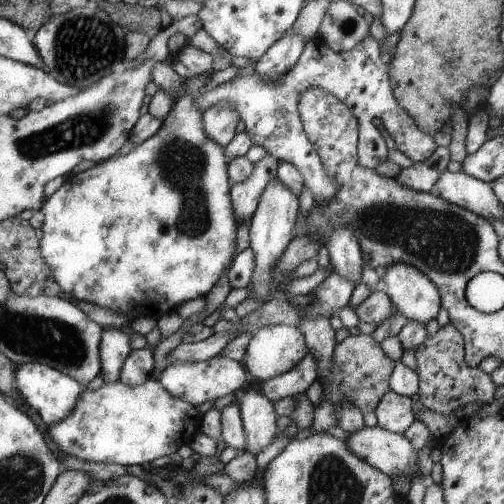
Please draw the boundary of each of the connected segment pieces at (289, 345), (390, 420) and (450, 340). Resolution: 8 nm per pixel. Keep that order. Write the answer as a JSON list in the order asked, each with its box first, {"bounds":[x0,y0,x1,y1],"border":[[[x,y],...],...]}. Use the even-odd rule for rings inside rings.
[{"bounds":[242,324,307,381],"border":[[[286,324],[265,325],[251,334],[243,354],[242,365],[249,372],[249,377],[265,381],[287,372],[297,366],[301,358],[307,354],[303,335],[297,331],[297,326]]]},{"bounds":[373,390,414,433],"border":[[[389,390],[377,403],[373,410],[376,416],[376,425],[392,433],[401,433],[414,421],[411,406],[414,399],[404,397]]]},{"bounds":[415,323,495,414],"border":[[[446,323],[435,334],[429,334],[415,348],[415,371],[418,376],[418,390],[415,399],[423,408],[437,414],[450,414],[468,403],[485,402],[492,398],[495,389],[490,374],[479,368],[467,366],[464,359],[464,340],[461,334]]]}]

